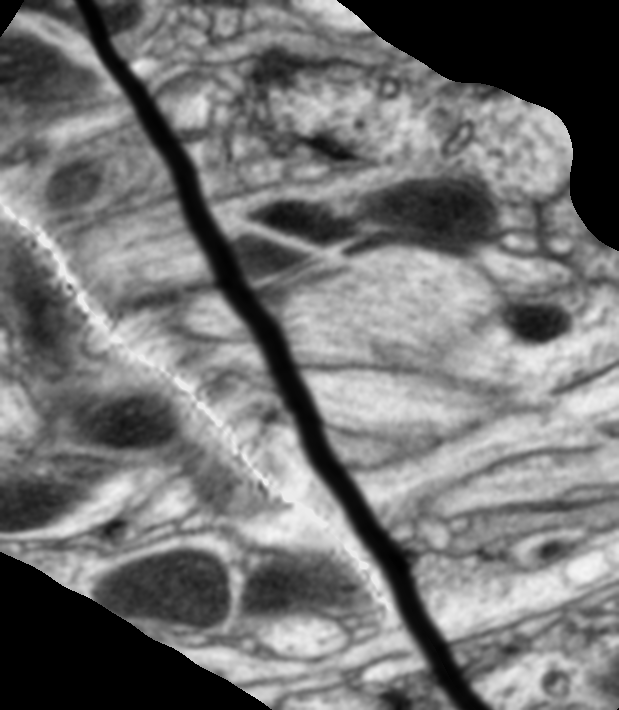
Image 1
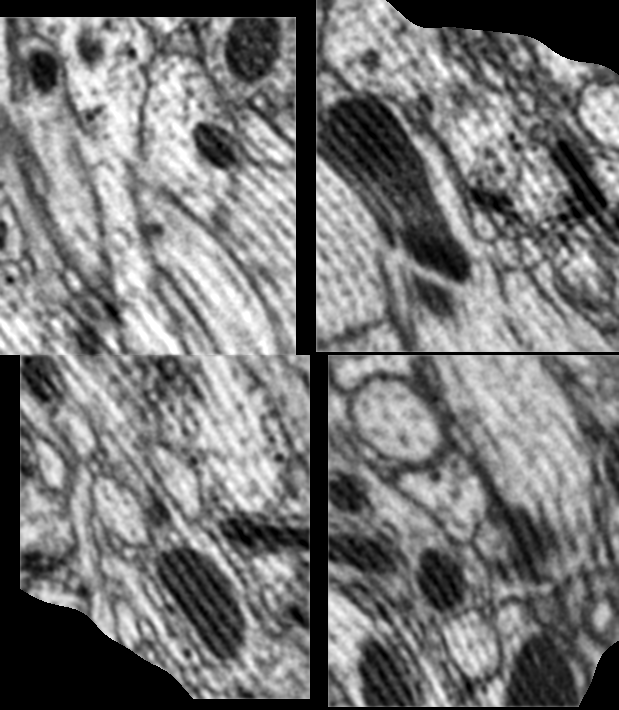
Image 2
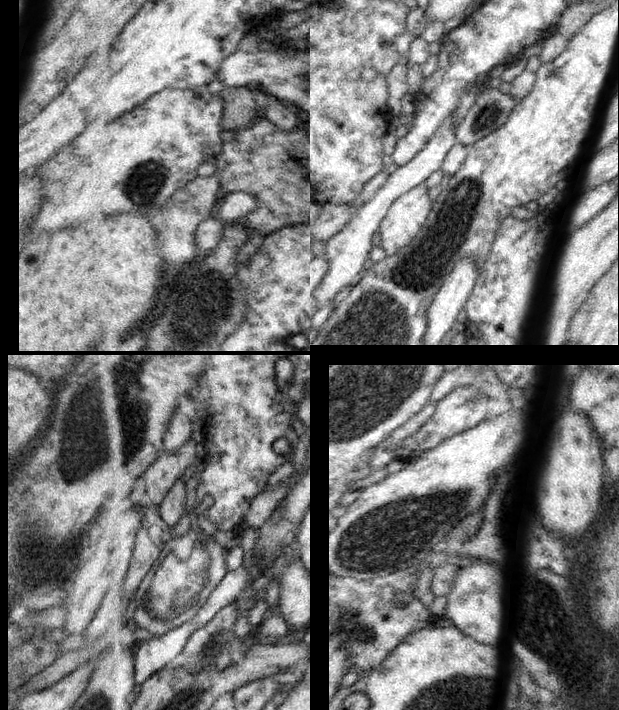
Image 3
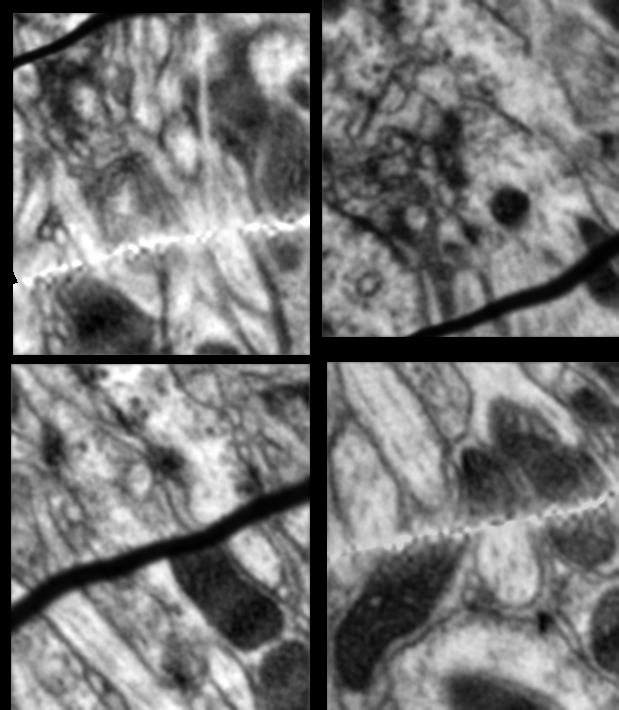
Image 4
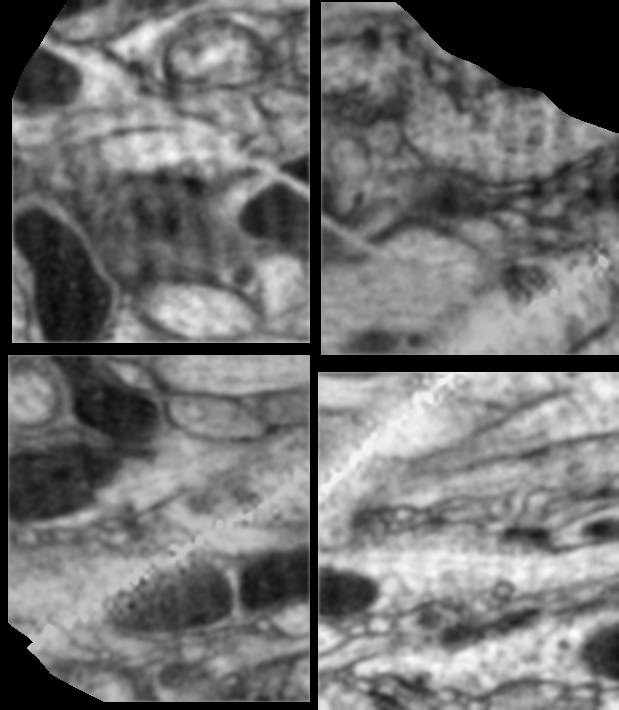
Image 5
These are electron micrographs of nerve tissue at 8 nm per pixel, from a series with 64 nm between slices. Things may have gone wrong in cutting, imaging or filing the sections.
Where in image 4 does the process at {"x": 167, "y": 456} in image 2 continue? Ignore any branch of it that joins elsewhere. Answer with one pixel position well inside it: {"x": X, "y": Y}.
{"x": 235, "y": 687}

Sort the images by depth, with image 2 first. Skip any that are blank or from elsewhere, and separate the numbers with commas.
2, 1, 3, 5, 4

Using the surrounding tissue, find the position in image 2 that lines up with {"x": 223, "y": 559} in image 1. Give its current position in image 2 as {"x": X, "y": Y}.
{"x": 195, "y": 546}

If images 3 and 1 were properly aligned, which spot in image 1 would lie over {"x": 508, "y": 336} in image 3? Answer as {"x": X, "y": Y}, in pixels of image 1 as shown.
{"x": 280, "y": 466}

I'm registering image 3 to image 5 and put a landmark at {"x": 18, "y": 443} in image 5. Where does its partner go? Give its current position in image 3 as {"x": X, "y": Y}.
{"x": 429, "y": 564}

